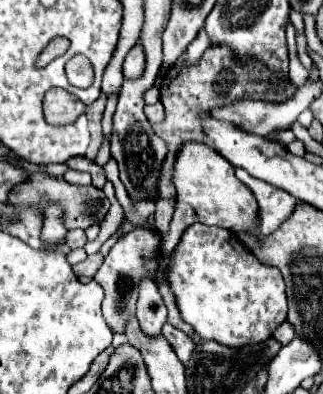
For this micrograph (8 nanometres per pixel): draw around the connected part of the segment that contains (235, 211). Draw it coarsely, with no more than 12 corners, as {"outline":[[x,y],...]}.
{"outline":[[205,143],[175,157],[177,207],[165,255],[189,223],[247,231],[253,193]]}

